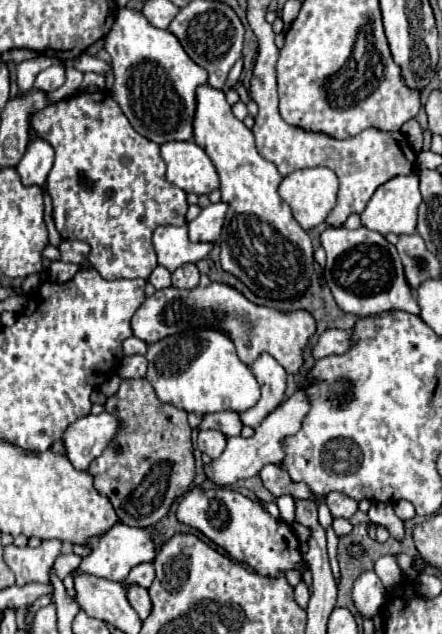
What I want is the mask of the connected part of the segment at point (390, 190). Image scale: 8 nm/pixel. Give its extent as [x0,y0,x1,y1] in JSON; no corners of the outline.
[361,169,421,235]

